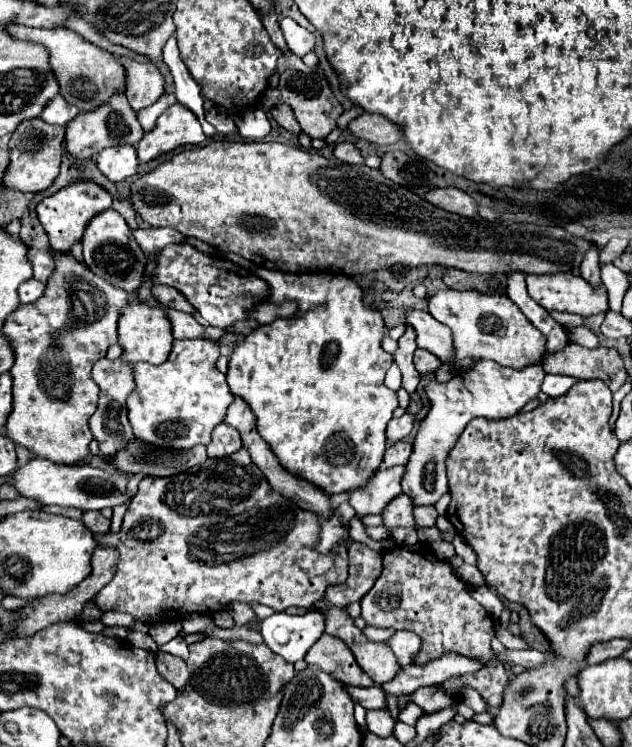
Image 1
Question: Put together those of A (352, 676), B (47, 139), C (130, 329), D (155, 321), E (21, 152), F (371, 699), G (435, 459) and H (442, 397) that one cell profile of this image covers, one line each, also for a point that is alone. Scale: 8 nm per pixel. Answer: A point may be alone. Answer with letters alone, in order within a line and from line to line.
A
B E
C D
F
G H

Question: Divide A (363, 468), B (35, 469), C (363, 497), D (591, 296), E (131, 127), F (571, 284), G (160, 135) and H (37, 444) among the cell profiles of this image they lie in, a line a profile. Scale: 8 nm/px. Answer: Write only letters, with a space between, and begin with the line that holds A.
A
B
C
D F
E
G
H

